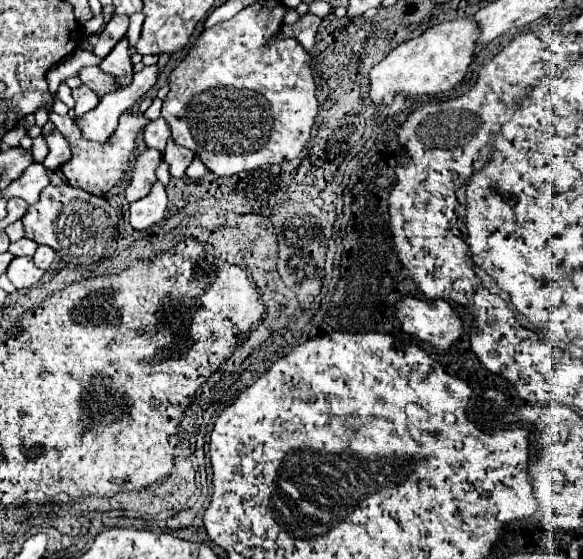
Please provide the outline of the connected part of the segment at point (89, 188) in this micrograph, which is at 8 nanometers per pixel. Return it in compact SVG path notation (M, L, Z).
M49 112L49 120L61 130L61 134L71 142L71 152L73 152L73 158L61 166L63 174L67 176L69 184L73 188L81 188L85 192L91 192L91 194L97 194L97 196L103 196L107 194L119 180L121 176L125 174L125 170L129 168L129 156L133 154L135 150L135 136L147 126L147 118L143 114L129 114L125 112L119 120L119 126L115 130L115 134L111 136L111 140L107 144L97 144L97 142L87 142L85 138L81 138L81 132L79 128L75 126L75 122L69 118L69 116L59 116L55 112Z

